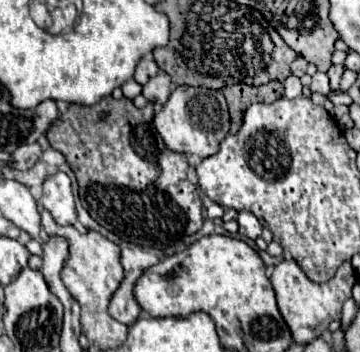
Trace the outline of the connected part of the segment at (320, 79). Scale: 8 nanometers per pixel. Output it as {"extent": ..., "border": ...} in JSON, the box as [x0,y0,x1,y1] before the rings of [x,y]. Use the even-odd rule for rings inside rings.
{"extent":[310,72,330,94],"border":[[[316,72],[316,74],[312,76],[310,90],[312,90],[312,92],[320,92],[320,94],[328,94],[328,92],[330,92],[330,86],[328,86],[328,74]]]}

